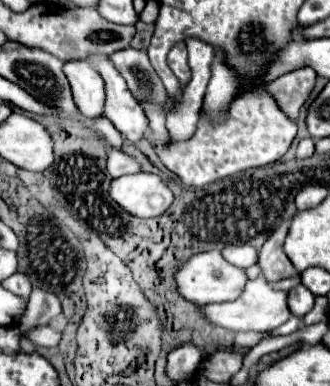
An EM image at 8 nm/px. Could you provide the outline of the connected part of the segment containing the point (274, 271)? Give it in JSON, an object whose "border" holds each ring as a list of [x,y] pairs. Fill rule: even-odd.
{"border":[[[290,221],[280,223],[274,229],[274,233],[266,239],[262,249],[260,249],[260,261],[258,261],[258,265],[262,267],[264,277],[270,283],[296,275],[294,265],[290,263],[290,259],[284,255],[284,249],[282,249],[282,243],[284,243],[286,233],[288,233],[288,223]]]}

